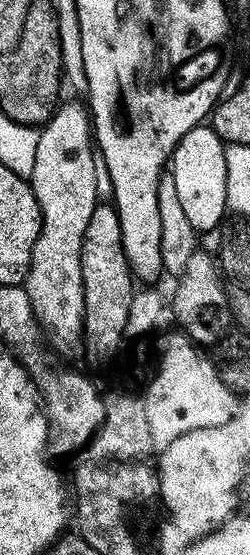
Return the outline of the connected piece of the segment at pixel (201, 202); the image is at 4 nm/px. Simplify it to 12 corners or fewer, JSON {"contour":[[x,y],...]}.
{"contour":[[212,125],[169,161],[183,212],[201,234],[219,222],[226,143]]}

